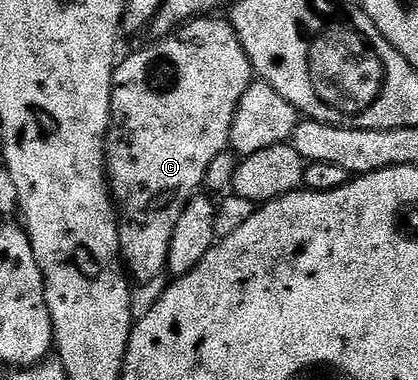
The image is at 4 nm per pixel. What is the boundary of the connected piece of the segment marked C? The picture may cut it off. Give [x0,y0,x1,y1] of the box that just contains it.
[106,18,256,285]

